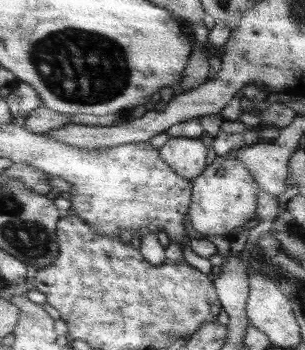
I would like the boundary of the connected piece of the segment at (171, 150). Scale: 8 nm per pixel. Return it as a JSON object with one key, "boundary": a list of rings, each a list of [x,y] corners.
{"boundary":[[[170,137],[168,143],[160,149],[162,157],[170,163],[170,167],[174,167],[174,171],[178,171],[178,175],[186,177],[188,181],[198,179],[210,165],[206,165],[208,161],[208,147],[204,141],[200,139],[188,139],[188,137]]]}

